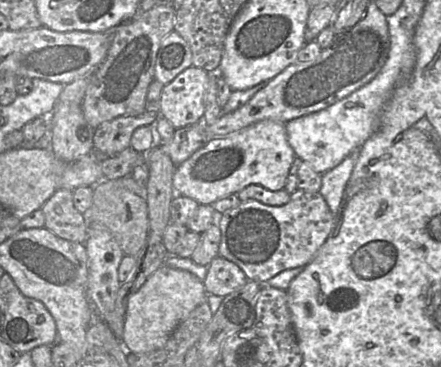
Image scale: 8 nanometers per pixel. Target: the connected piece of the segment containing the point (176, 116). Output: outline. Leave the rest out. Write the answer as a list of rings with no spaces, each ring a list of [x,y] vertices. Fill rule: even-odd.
[[[189,67],[164,85],[160,98],[160,114],[175,129],[197,123],[204,115],[209,73]]]

